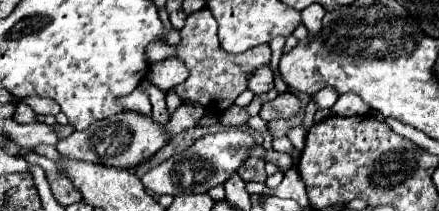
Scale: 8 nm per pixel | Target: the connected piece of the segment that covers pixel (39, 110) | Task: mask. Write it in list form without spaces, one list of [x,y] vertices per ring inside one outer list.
[[[33,96],[33,98],[27,98],[25,102],[27,102],[27,104],[33,108],[33,112],[39,114],[39,116],[47,116],[47,114],[55,116],[55,114],[59,112],[59,104],[57,104],[55,100],[51,100],[51,98]]]

